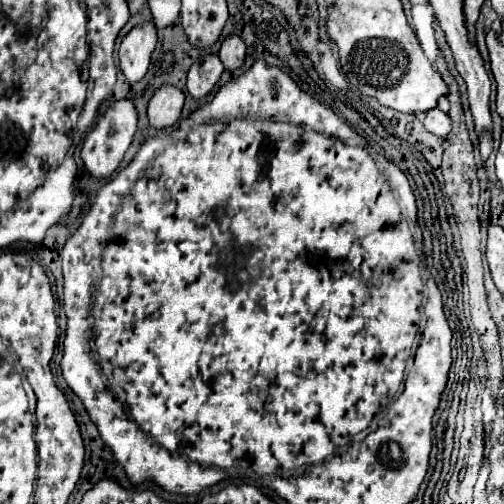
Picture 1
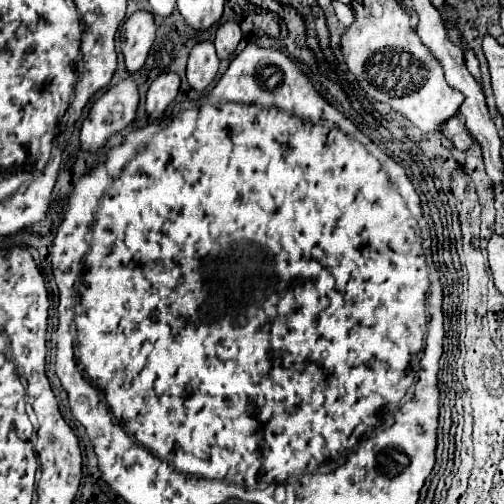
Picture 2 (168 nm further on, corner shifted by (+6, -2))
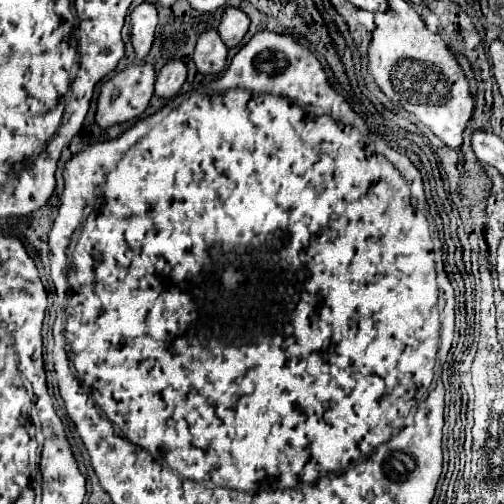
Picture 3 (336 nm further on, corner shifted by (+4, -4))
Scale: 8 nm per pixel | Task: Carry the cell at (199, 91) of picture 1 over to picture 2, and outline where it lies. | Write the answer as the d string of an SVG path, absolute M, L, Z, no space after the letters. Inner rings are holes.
M204 41L204 43L194 45L194 49L190 51L188 69L186 69L186 77L188 77L190 87L198 93L206 91L206 87L214 81L214 77L218 73L218 63L220 63L220 59L216 57L212 41Z

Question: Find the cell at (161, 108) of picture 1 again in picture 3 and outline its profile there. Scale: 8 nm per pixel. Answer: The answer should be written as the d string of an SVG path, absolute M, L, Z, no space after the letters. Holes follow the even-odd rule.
M170 59L156 77L156 95L162 99L172 99L184 85L188 67L182 59Z

